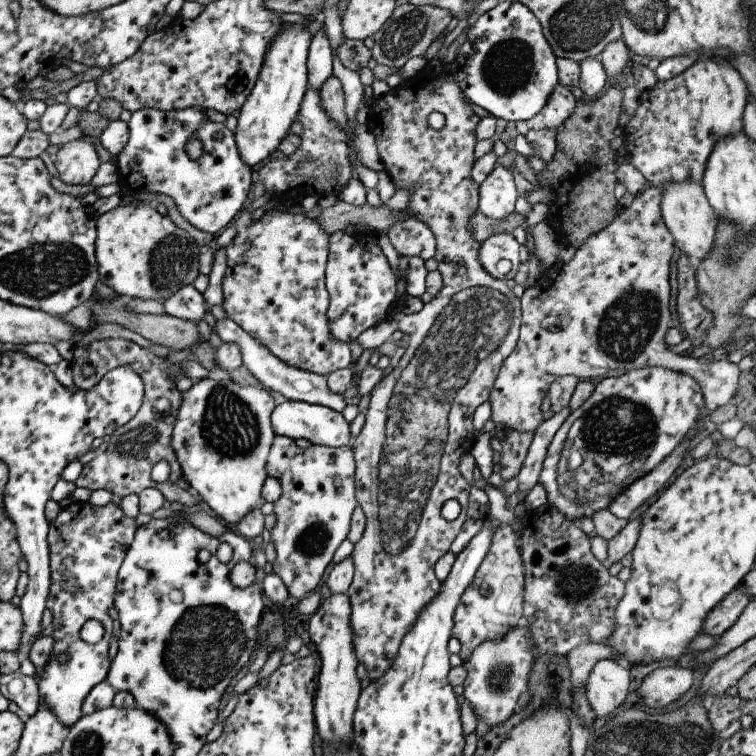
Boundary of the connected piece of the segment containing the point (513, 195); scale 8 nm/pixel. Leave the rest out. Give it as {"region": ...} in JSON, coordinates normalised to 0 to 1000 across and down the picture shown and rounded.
{"region":[[[663,218],[653,222],[644,230],[644,235],[632,243],[632,278],[642,286],[655,291],[680,280],[680,271],[685,269],[684,249],[679,242],[676,228]]]}

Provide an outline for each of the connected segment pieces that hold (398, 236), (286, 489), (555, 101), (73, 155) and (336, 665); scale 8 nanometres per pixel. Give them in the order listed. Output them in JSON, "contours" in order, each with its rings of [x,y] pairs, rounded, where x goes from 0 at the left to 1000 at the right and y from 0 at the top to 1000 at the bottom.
{"contours":[[[[548,287],[525,291],[507,308],[526,339],[552,339],[562,345],[575,336],[575,312],[565,299]]],[[[362,577],[351,606],[351,627],[364,632],[372,643],[372,656],[361,665],[360,677],[364,693],[356,701],[357,713],[364,728],[364,739],[358,747],[358,758],[366,759],[377,772],[381,788],[396,794],[419,780],[422,767],[430,757],[440,730],[458,712],[463,694],[463,683],[472,669],[468,657],[468,606],[463,590],[435,593],[427,589],[409,589],[397,593],[388,581],[377,577]]],[[[737,110],[729,124],[724,127],[718,143],[708,149],[708,153],[681,163],[683,176],[694,177],[697,172],[729,171],[743,167],[750,153],[758,148],[763,130],[745,114]]],[[[103,184],[81,192],[70,210],[75,238],[91,246],[118,243],[132,216],[123,190]]],[[[456,783],[438,786],[426,792],[413,810],[405,828],[410,856],[419,861],[425,878],[419,894],[419,909],[414,923],[415,960],[425,980],[464,983],[466,947],[478,915],[475,899],[470,894],[470,862],[464,852],[464,799]]]]}

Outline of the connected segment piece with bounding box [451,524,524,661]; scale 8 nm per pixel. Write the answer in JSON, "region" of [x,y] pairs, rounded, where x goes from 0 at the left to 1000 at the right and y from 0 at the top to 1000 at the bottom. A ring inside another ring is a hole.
{"region":[[[663,693],[651,704],[647,725],[638,738],[623,772],[615,778],[615,783],[607,791],[607,799],[599,812],[599,831],[597,831],[597,843],[603,844],[608,852],[607,870],[618,873],[623,862],[642,847],[660,847],[671,831],[681,828],[690,823],[690,796],[693,779],[693,751],[687,733],[687,706],[681,708],[676,693]]]}

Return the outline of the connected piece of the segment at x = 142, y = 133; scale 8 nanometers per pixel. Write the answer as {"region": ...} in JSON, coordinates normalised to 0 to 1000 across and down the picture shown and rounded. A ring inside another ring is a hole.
{"region":[[[188,143],[172,148],[168,169],[171,183],[163,198],[149,210],[155,220],[157,249],[165,254],[183,255],[192,262],[208,255],[217,257],[229,265],[234,280],[267,307],[276,307],[287,312],[298,300],[303,299],[321,276],[321,270],[331,262],[337,226],[331,224],[316,209],[316,201],[310,187],[310,175],[303,173],[298,164],[274,159],[263,143],[245,143],[245,146],[212,147],[210,144]],[[253,180],[261,180],[267,190],[267,205],[259,212],[251,212],[245,198],[245,190]]]}

